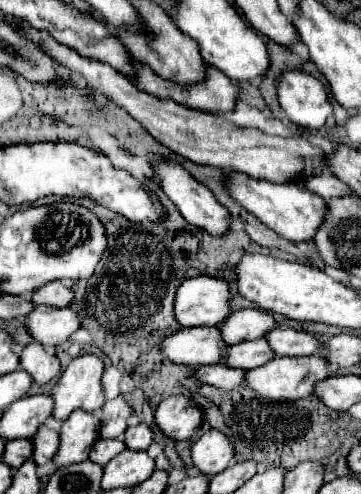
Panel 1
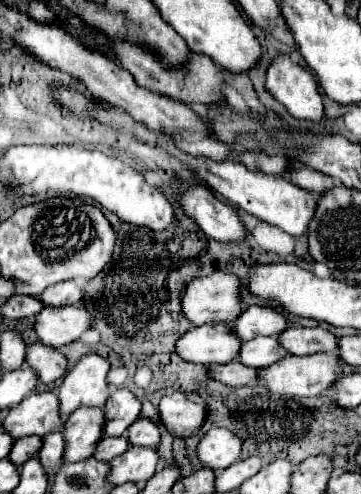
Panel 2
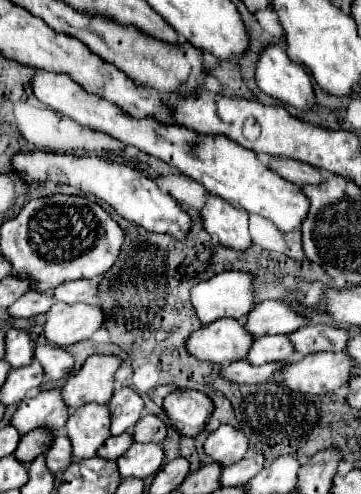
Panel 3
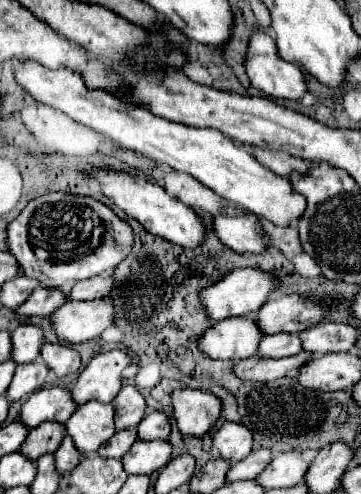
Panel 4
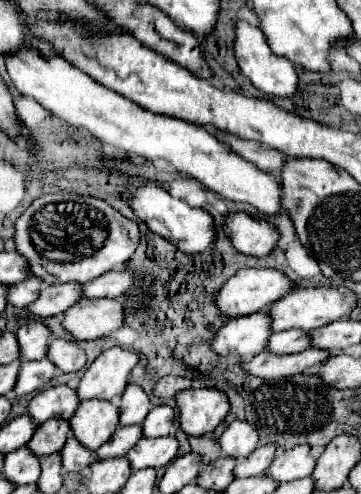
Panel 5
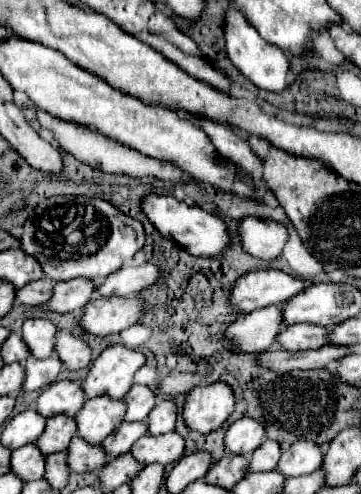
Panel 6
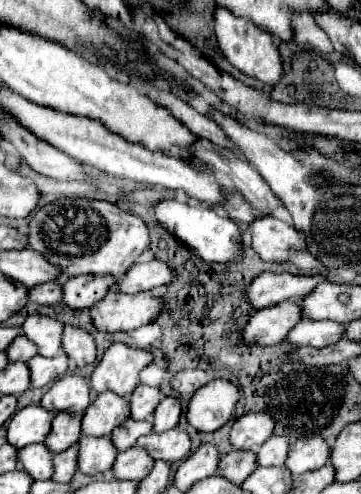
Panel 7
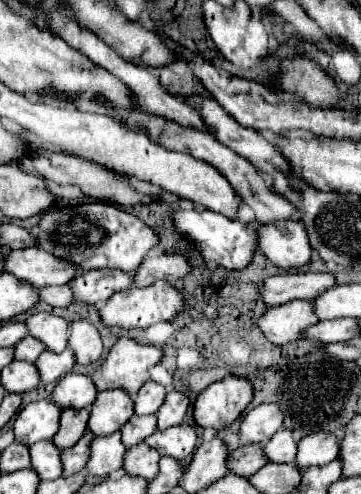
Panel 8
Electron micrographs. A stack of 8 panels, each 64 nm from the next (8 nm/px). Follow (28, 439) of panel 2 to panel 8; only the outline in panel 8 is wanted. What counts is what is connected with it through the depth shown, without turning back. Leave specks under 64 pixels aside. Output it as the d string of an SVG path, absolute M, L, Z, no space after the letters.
M74 408L62 410L60 430L54 436L54 442L58 444L58 448L74 446L80 440L80 436L84 436L86 426L88 426L88 418L90 418L90 412L86 408L82 408L82 410L74 410Z

